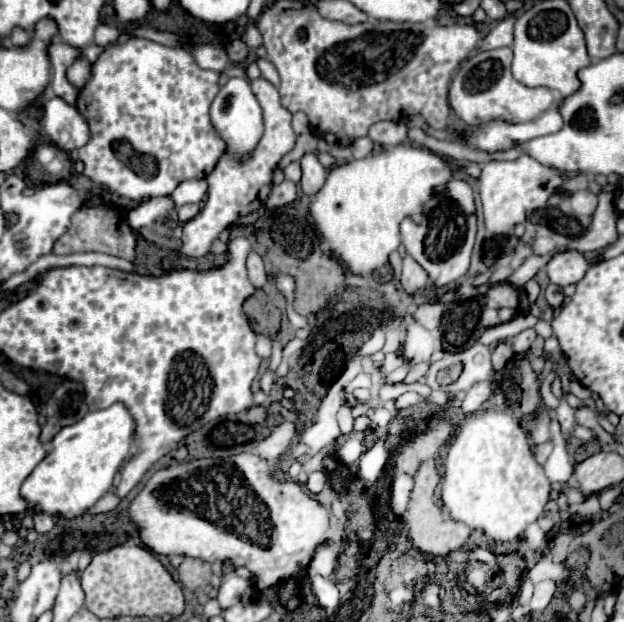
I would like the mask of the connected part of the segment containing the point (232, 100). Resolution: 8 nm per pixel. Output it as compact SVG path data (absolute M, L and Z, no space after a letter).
M240 77L228 79L228 83L224 87L220 87L220 93L212 101L210 119L216 127L216 131L226 141L226 149L238 157L246 157L246 153L250 153L256 147L256 143L264 131L262 109L260 109L256 95L250 89L250 79L246 79L246 77L244 79L240 79Z

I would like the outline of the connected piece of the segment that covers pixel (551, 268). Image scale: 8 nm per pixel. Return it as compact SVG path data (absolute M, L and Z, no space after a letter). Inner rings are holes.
M566 251L566 253L554 255L552 261L546 265L546 271L554 285L566 287L566 285L580 283L588 267L590 263L580 251Z

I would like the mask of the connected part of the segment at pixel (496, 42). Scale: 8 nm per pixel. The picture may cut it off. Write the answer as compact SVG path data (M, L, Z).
M504 17L480 43L478 51L490 51L490 49L498 49L498 47L510 47L512 45L512 27L516 23L516 17Z

